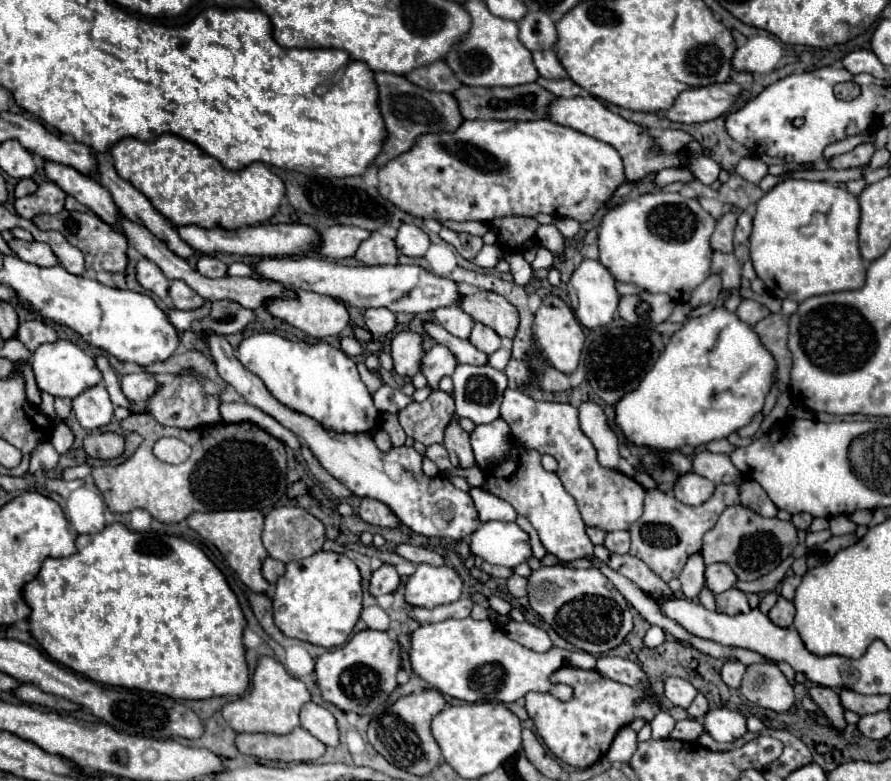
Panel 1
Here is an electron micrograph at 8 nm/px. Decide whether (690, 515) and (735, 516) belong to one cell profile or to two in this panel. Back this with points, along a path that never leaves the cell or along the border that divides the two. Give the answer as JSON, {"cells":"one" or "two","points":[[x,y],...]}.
{"cells":"two","points":[[701,553],[703,536],[715,526],[725,508],[739,503]]}

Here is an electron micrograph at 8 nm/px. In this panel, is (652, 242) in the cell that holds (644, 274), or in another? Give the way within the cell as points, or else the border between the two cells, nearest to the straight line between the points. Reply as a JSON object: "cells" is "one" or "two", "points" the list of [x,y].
{"cells":"one","points":[[642,255]]}

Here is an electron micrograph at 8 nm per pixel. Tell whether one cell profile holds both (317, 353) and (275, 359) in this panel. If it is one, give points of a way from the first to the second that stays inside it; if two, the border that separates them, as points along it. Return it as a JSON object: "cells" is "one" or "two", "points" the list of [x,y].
{"cells":"one","points":[[296,362]]}

